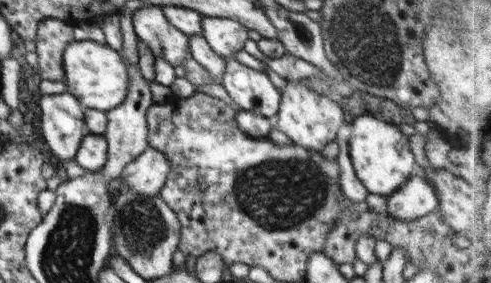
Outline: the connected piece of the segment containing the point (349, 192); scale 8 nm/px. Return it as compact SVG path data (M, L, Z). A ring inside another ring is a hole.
M338 141L337 143L339 143L339 154L336 161L339 163L339 184L341 190L351 202L363 202L370 192L355 174L355 169L349 156L348 142Z

